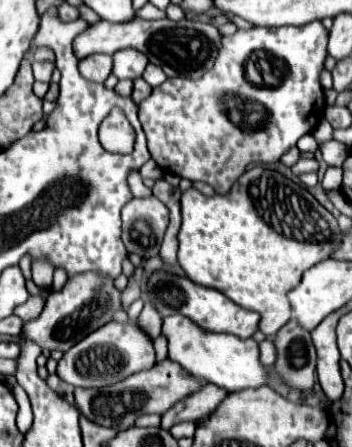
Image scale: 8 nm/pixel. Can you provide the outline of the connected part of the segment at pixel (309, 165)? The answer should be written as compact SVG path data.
M300 159L294 166L291 167L292 172L299 176L304 173L317 172L319 169L318 162L313 159Z

